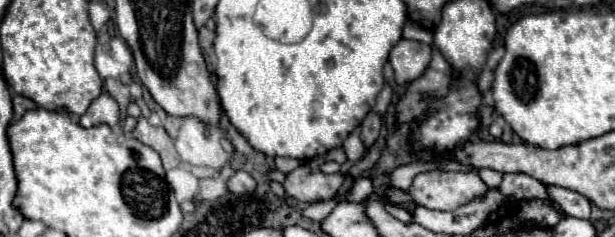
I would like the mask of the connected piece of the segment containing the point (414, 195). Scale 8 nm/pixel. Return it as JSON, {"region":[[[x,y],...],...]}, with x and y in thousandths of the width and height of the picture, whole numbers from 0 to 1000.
{"region":[[[694,722],[694,730],[681,730],[675,738],[668,789],[662,806],[646,797],[639,781],[626,789],[626,831],[633,857],[639,865],[652,865],[652,857],[678,857],[685,873],[694,882],[720,882],[720,890],[733,890],[746,865],[753,865],[756,848],[766,848],[776,823],[789,823],[792,814],[792,781],[782,764],[782,747],[776,738],[776,722],[769,730],[737,730],[737,722]]]}

